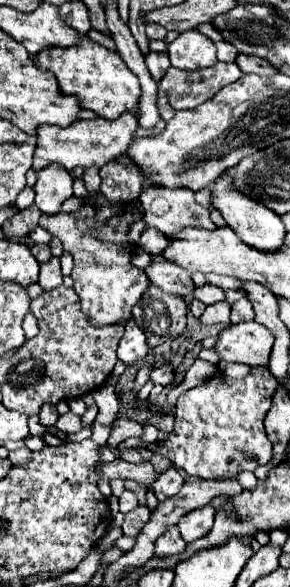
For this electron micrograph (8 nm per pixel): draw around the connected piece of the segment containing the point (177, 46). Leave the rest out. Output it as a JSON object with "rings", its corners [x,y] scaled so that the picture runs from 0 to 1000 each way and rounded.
{"rings":[[[641,51],[586,72],[579,95],[593,112],[621,119],[690,119],[752,106],[738,72],[683,51]]]}

